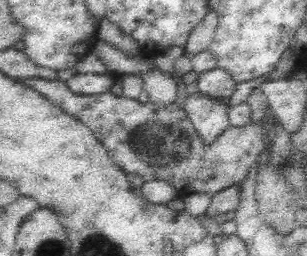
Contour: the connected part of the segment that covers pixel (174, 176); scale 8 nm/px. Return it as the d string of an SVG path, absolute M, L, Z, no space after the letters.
M27 78L20 83L34 89L90 128L114 163L126 173L139 175L145 182L163 179L176 188L179 198L196 191L213 196L234 183L241 185L246 173L265 149L262 131L268 127L266 121L270 116L242 127L231 125L214 143L204 144L188 119L185 108L180 108L175 101L170 105L140 103L137 99L116 96L110 90L104 94L77 95L60 80Z

